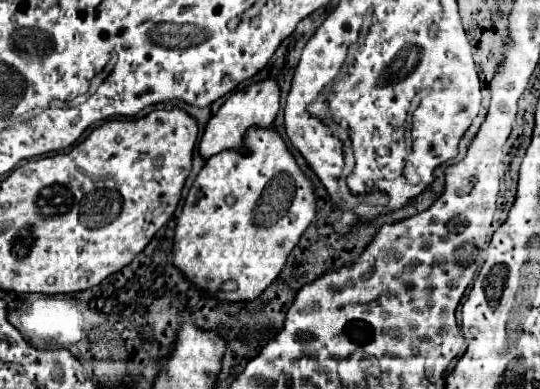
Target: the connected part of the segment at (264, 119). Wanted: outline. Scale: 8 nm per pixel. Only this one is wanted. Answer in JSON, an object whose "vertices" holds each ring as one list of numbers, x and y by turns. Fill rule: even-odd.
{"vertices":[[264,80,264,82,258,82,254,86,248,86,244,90,234,92,222,104,222,108,218,110,218,114,214,114,210,118,210,122,206,124,204,134,200,138,200,146,198,146,200,156,204,160,208,160,210,156,220,154,224,150,246,152,246,146,244,146,246,130,252,128,252,126,256,126,256,128,268,128,268,126,272,126,278,108,280,108,280,88,278,88,278,84,274,80]]}

